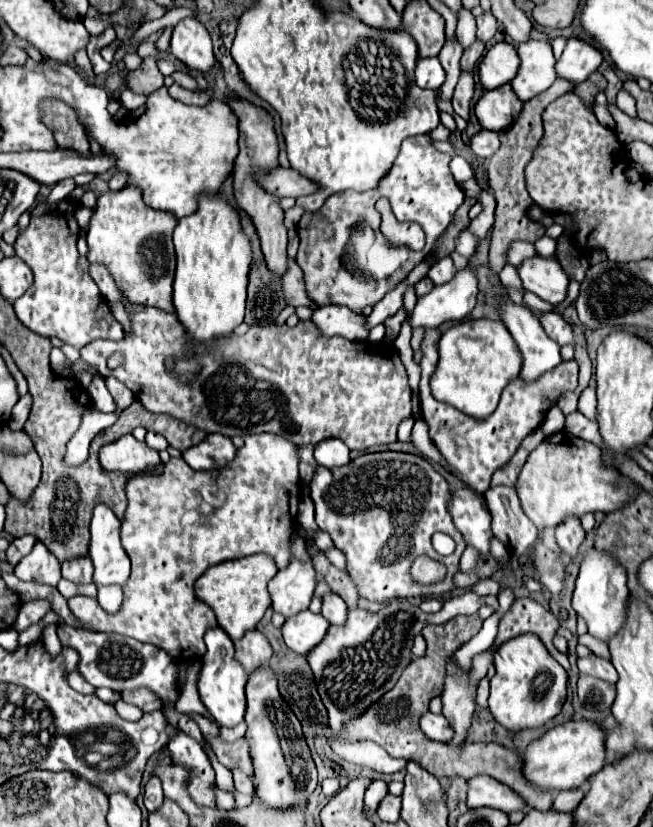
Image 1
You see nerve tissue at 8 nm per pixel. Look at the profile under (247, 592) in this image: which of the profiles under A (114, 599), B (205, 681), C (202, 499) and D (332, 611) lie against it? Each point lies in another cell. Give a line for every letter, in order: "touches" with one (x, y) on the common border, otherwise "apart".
A: apart
B: touches (225, 632)
C: touches (224, 561)
D: apart

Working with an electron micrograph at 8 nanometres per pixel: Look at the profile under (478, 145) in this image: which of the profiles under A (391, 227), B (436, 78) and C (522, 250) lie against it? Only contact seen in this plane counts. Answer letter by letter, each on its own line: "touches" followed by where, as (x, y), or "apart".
A: apart
B: apart
C: apart

